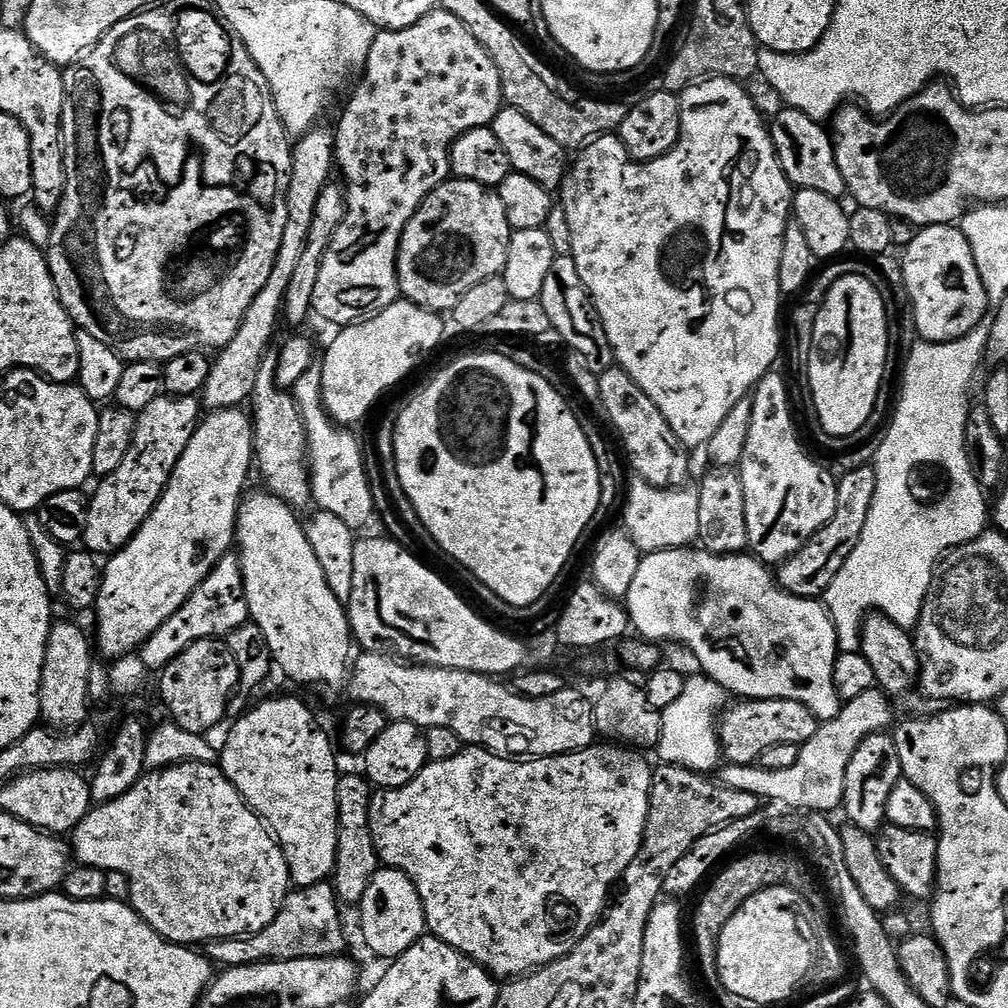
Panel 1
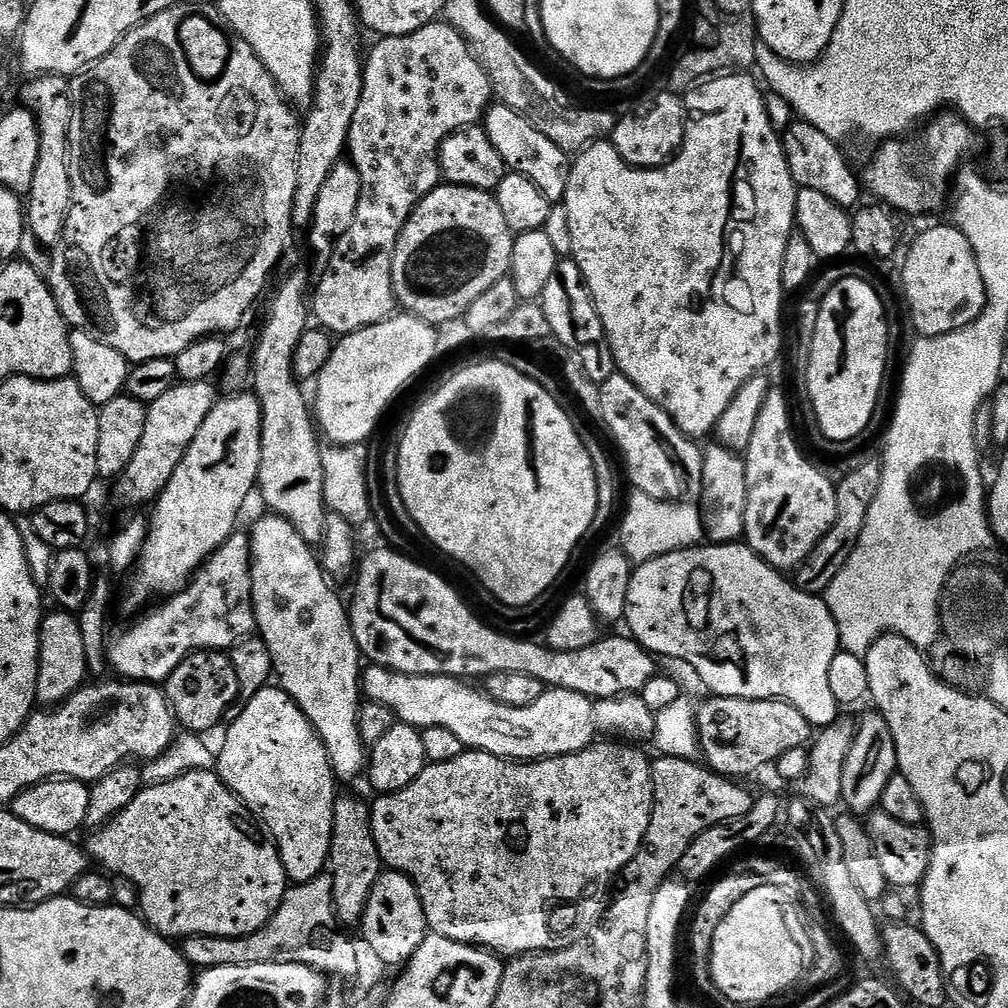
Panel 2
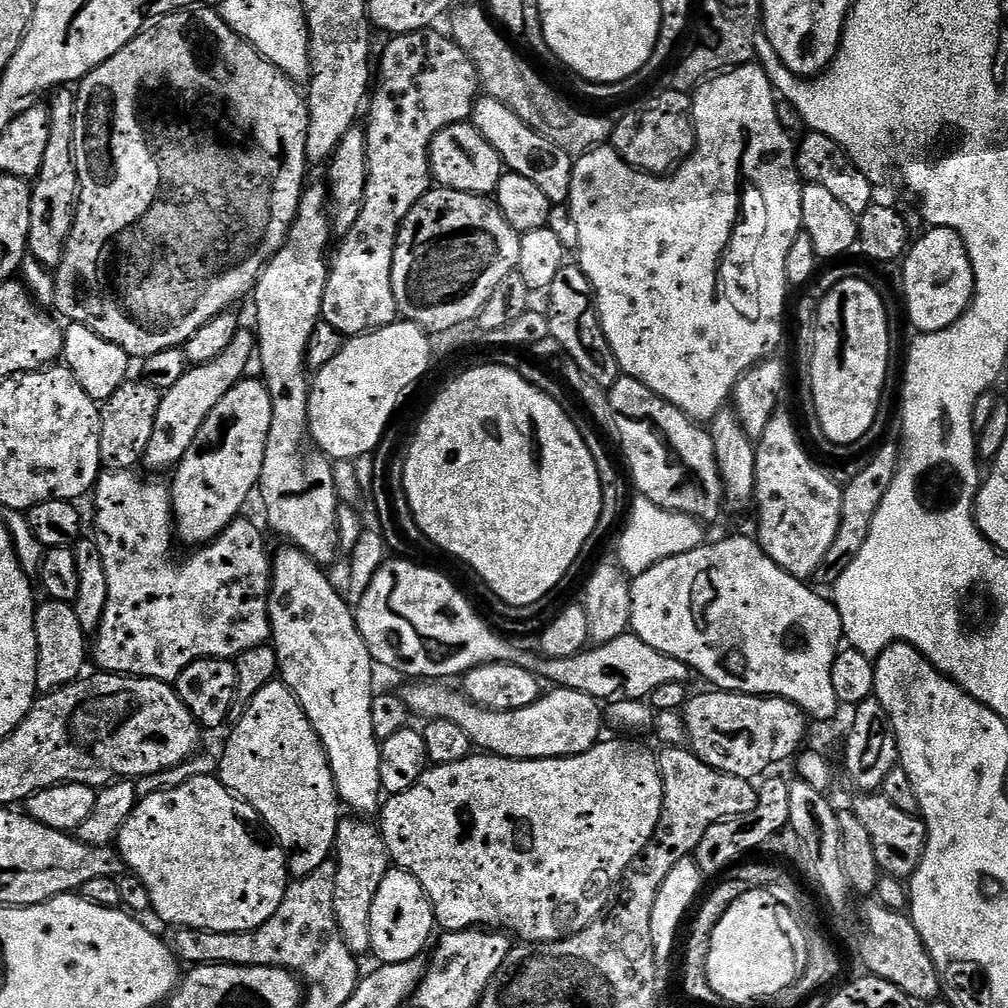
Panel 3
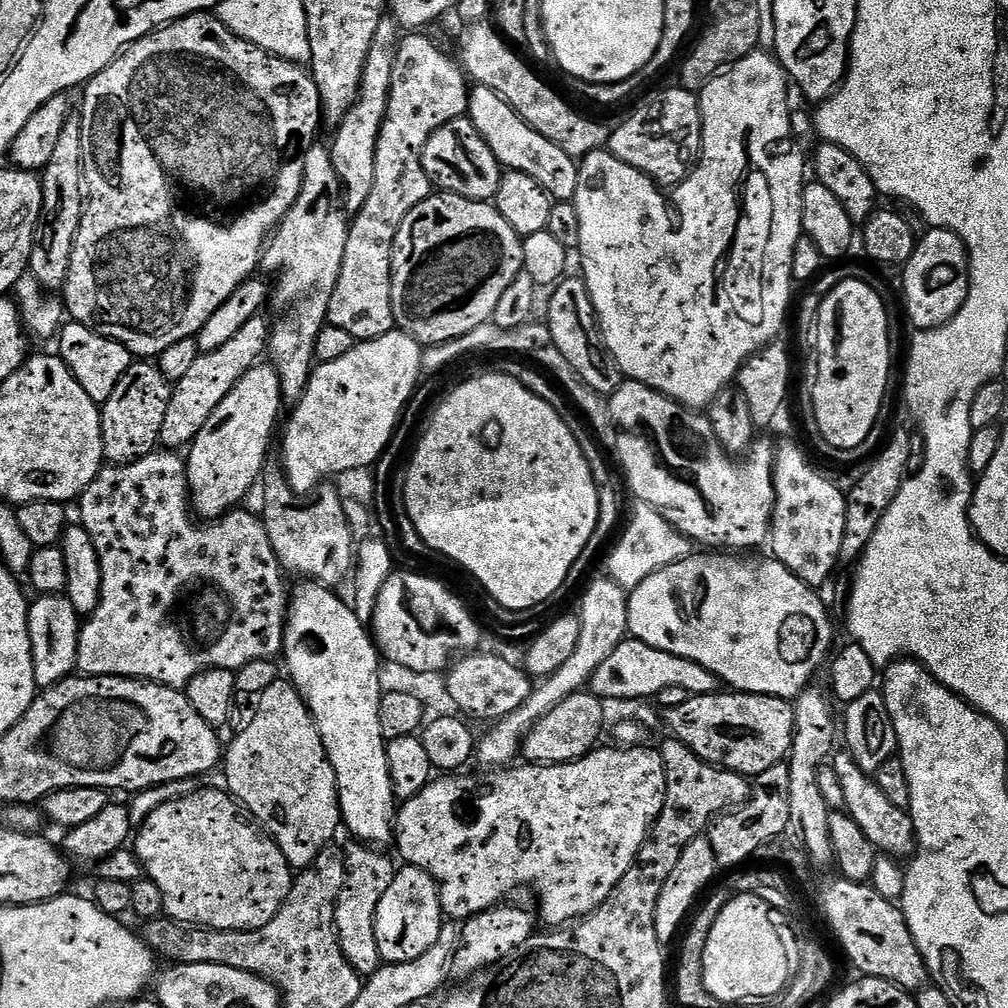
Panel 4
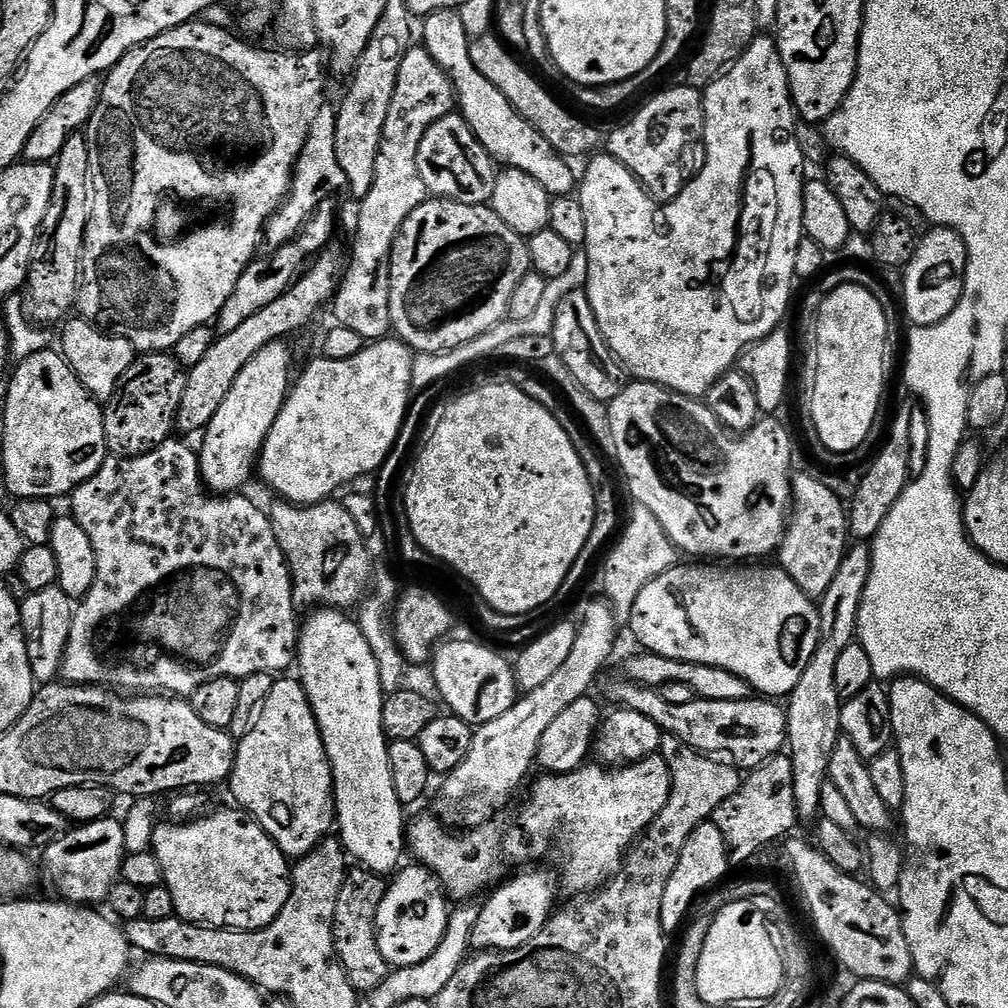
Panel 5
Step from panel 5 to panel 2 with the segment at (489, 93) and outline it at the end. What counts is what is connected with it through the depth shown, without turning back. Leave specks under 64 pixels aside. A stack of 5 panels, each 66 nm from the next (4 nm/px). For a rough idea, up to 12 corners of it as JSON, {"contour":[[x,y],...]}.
{"contour":[[499,102],[482,127],[515,175],[563,201],[572,169],[526,117]]}

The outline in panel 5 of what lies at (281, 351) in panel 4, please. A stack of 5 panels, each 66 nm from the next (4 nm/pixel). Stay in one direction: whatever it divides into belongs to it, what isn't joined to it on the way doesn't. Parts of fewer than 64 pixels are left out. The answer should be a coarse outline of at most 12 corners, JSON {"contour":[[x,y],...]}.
{"contour":[[336,112],[315,113],[270,221],[273,245],[292,239],[323,200],[347,189],[334,150]]}

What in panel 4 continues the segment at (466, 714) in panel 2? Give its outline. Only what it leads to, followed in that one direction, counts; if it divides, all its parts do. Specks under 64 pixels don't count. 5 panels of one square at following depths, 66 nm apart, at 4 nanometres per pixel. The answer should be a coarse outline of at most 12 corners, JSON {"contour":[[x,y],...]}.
{"contour":[[567,696],[528,729],[523,759],[565,764],[593,751],[600,697]]}

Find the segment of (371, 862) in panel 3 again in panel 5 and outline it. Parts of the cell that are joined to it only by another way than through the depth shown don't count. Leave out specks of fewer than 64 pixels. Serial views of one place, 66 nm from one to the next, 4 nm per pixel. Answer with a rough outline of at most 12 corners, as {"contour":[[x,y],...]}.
{"contour":[[352,870],[334,906],[334,950],[357,993],[390,965],[376,941],[386,891],[377,873]]}

